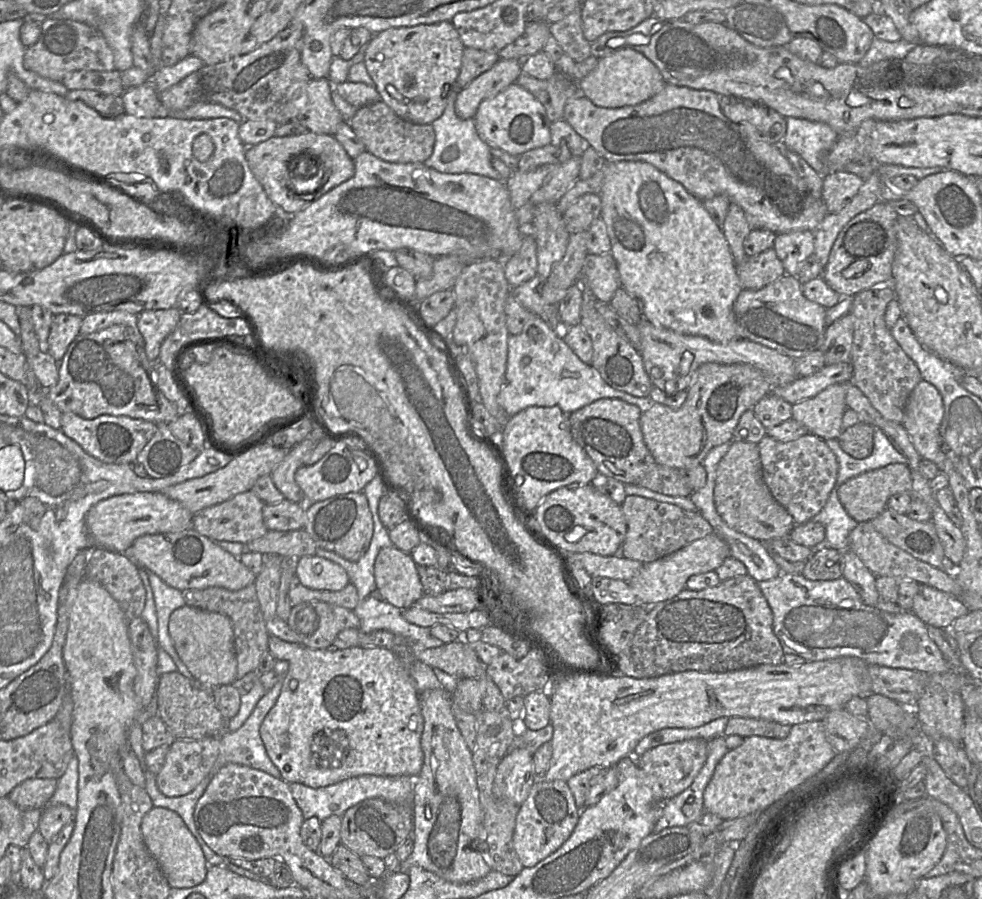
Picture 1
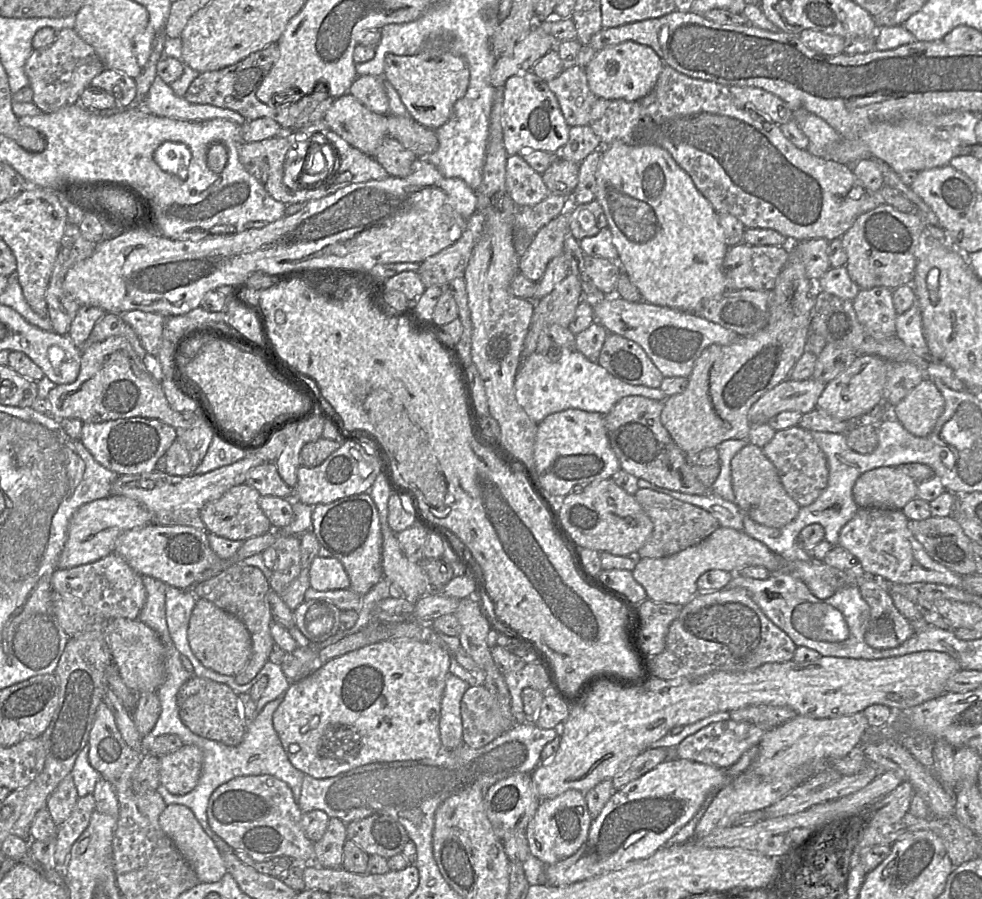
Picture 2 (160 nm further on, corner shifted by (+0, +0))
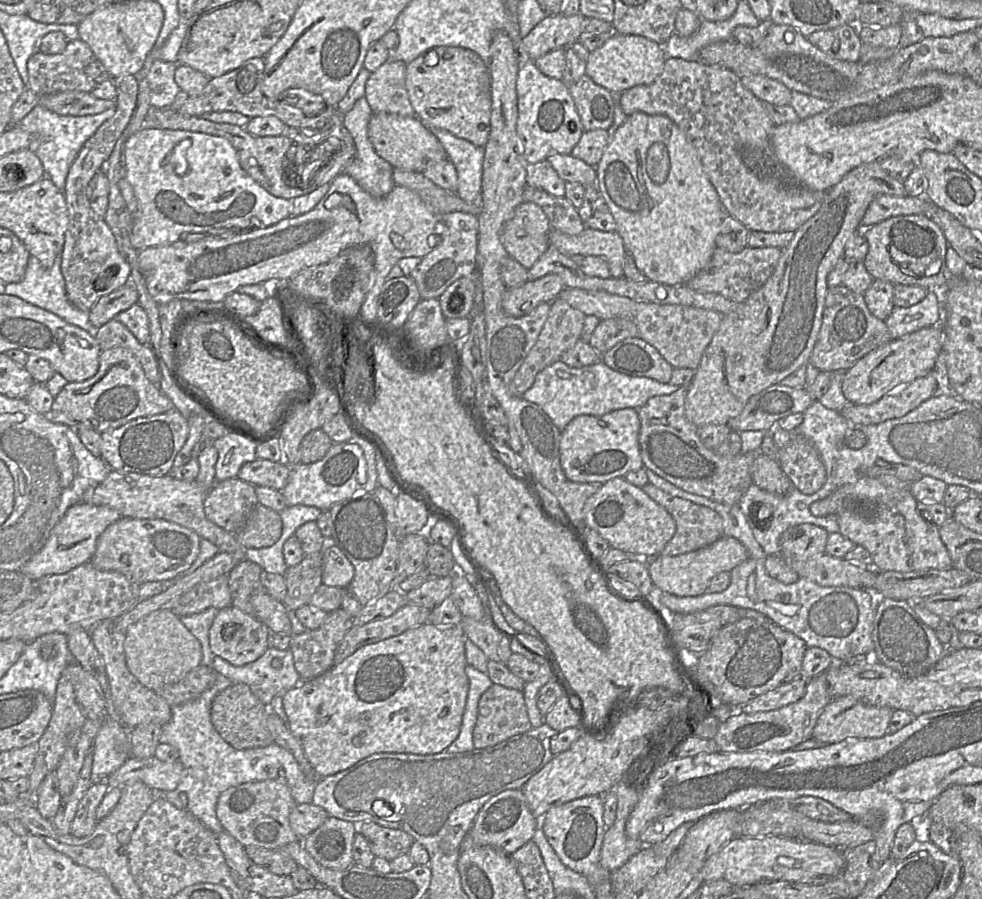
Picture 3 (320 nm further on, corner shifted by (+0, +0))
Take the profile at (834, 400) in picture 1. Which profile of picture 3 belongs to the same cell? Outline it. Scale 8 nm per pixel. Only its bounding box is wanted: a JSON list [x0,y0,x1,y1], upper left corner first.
[842,324,943,405]

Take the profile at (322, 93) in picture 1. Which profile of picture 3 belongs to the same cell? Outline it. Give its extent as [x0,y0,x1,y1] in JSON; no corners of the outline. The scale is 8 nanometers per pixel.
[368,113,448,173]

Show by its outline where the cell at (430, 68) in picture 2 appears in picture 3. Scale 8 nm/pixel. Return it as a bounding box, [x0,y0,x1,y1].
[405,46,491,147]

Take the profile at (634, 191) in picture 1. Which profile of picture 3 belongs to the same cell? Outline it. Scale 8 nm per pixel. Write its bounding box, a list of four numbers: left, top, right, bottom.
[595,112,725,285]

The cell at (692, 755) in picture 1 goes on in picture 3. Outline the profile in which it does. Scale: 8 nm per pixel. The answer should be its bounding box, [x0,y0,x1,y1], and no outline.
[714,672,832,753]

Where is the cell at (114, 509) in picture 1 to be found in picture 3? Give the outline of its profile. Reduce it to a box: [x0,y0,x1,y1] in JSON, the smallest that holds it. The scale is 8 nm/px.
[19,502,122,582]

